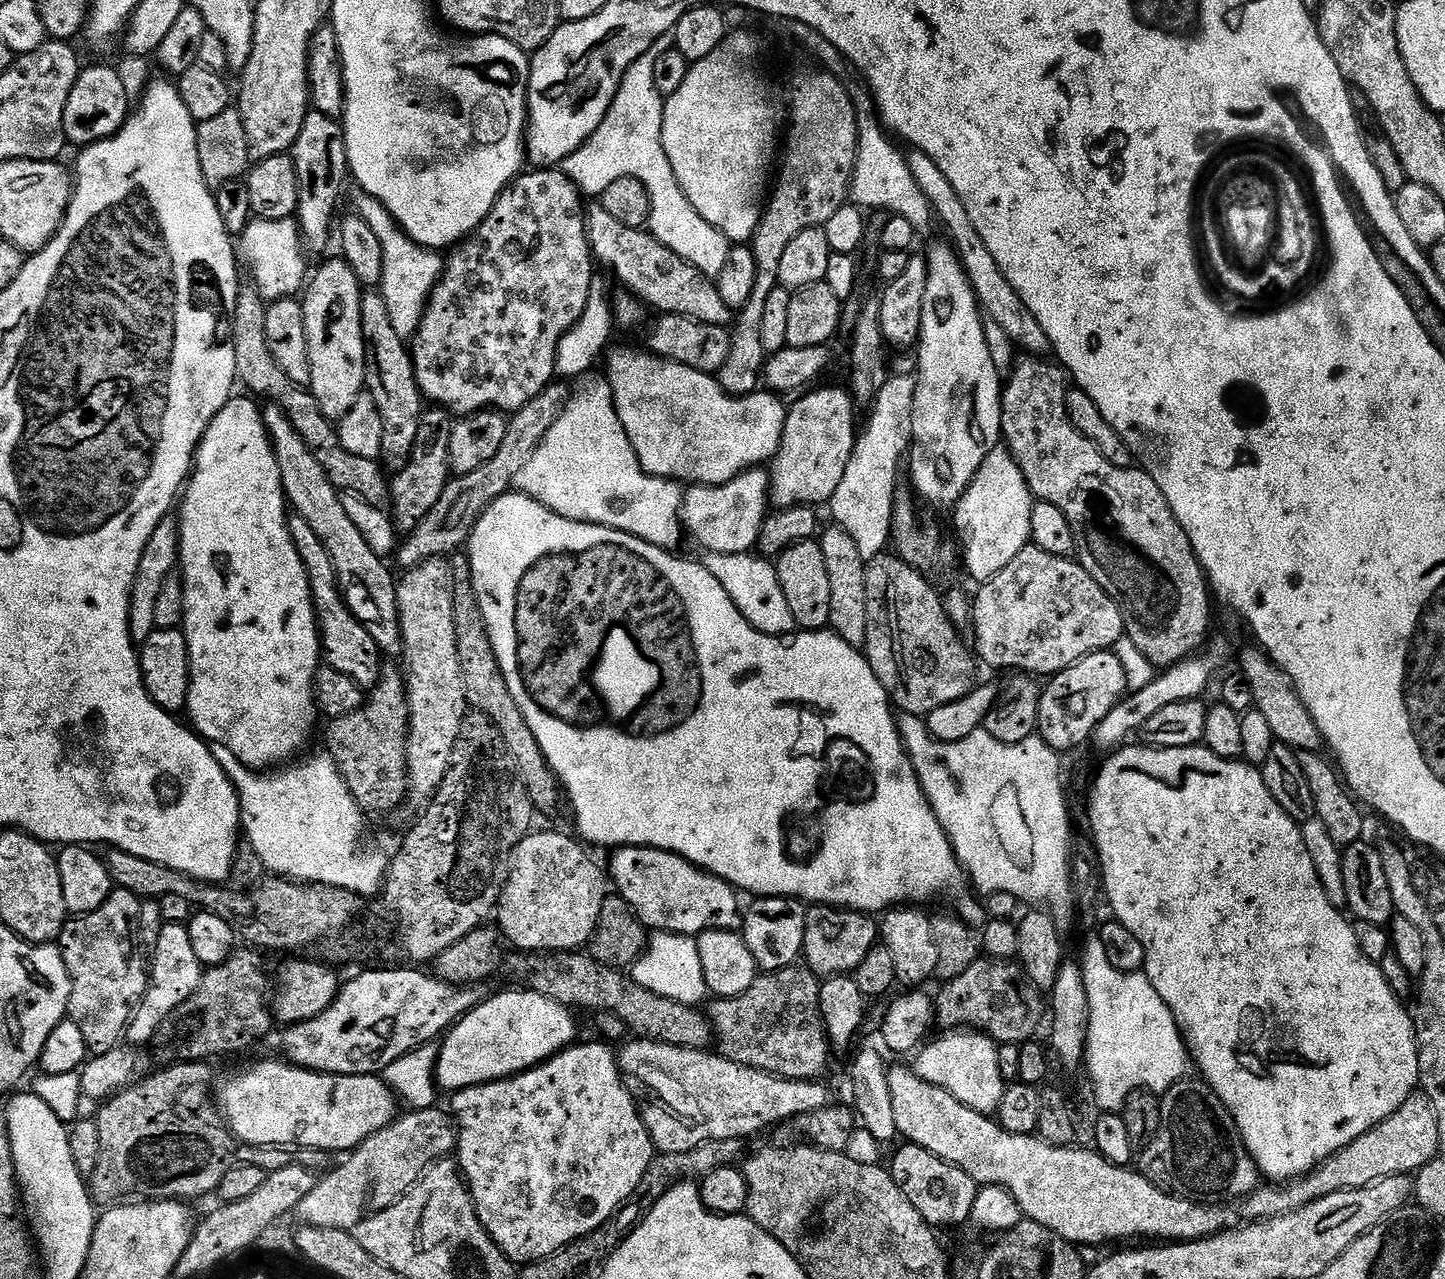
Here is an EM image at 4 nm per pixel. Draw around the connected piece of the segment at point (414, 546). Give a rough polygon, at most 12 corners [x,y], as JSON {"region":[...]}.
{"region":[[560,382],[508,416],[498,454],[453,475],[394,553],[401,569],[456,554],[561,415]]}

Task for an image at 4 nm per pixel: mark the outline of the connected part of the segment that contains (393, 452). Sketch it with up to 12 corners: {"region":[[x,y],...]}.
{"region":[[363,293],[364,383],[382,464],[410,458],[422,411],[409,345],[383,295]]}

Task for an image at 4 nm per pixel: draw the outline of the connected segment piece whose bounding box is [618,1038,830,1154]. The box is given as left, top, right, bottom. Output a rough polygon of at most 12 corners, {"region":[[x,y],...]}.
{"region":[[629,1039],[620,1071],[657,1153],[828,1107],[820,1082]]}

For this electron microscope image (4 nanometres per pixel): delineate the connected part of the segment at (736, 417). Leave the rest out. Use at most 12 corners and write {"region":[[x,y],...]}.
{"region":[[613,347],[612,404],[652,476],[725,484],[780,451],[788,408]]}

